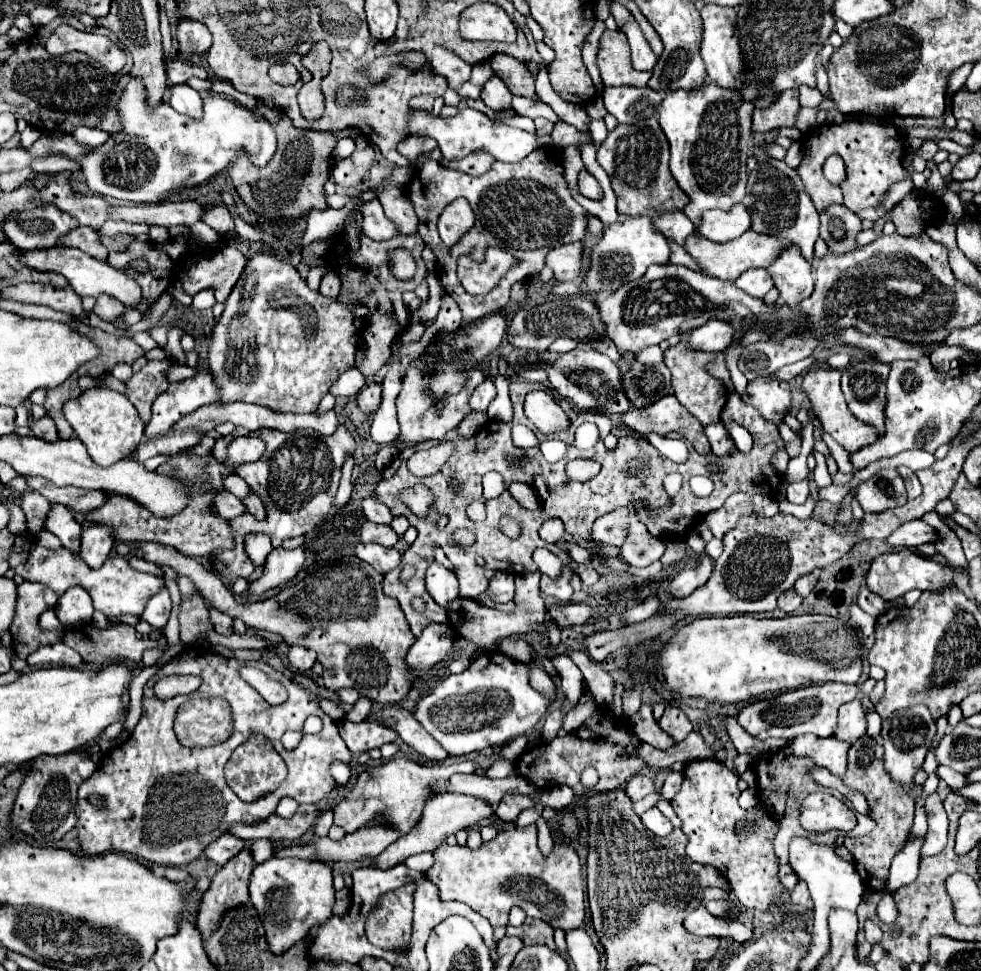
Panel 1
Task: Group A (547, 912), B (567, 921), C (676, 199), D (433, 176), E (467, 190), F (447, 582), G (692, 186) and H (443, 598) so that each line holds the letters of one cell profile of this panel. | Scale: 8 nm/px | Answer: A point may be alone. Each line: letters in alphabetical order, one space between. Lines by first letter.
A B
C
D E
F H
G

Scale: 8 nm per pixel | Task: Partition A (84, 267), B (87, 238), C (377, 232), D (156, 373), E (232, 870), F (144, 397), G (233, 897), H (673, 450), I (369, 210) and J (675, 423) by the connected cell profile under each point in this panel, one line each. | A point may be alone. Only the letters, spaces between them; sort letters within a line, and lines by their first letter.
A
B
C I
D F
E G
H
J

